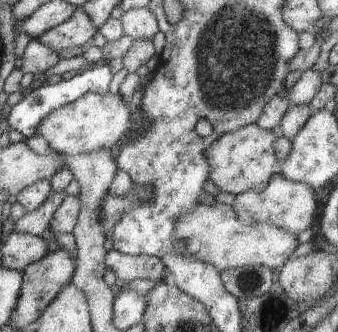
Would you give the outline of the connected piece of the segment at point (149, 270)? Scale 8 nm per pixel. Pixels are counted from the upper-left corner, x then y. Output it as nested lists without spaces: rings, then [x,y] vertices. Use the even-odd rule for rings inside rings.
[[[112,250],[105,255],[104,261],[106,268],[115,272],[116,278],[125,281],[150,278],[157,282],[165,270],[159,258],[149,255],[128,255]]]

